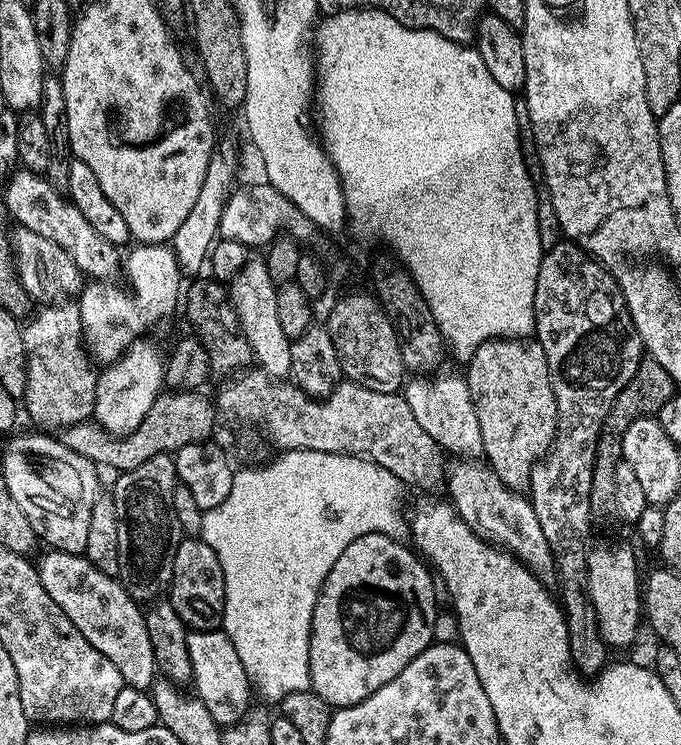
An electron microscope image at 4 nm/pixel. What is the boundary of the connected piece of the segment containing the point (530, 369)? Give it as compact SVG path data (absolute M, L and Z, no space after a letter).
M535 338L523 340L488 340L467 361L466 379L468 389L478 414L478 426L482 426L484 456L489 468L493 468L506 482L508 488L531 489L537 465L552 451L556 443L556 429L559 422L558 406L554 398L550 366L546 362L546 351Z

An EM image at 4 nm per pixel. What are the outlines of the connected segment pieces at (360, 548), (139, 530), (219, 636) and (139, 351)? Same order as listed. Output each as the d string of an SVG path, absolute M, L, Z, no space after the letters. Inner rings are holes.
M371 532L350 542L320 587L312 615L308 669L312 691L332 705L333 709L354 706L370 698L374 690L398 678L398 674L402 674L402 670L406 670L406 666L410 666L410 662L433 643L432 631L438 605L432 576L424 569L423 562L398 541L396 536Z
M167 452L146 458L142 466L119 473L110 495L116 502L116 525L118 526L118 562L120 584L137 602L156 602L169 591L174 574L172 544L180 544L180 523L174 514L172 489L177 483L176 461ZM136 544L136 548L128 548Z
M222 630L189 631L188 642L190 660L193 662L195 695L206 706L206 710L210 710L210 718L214 718L216 724L239 724L249 715L248 703L254 697L254 689L242 666L242 658L238 658L238 650L234 650L234 642L230 642L230 638Z
M144 342L131 345L127 352L116 361L107 365L96 378L95 423L110 436L128 436L146 418L150 406L161 395L164 382L164 360L154 349Z

